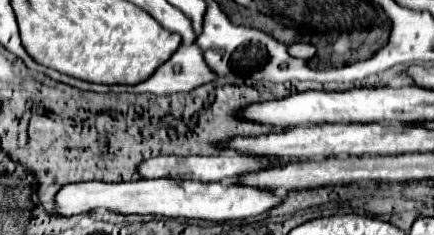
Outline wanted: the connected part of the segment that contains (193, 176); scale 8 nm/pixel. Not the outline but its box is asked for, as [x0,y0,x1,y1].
[139,151,277,183]

